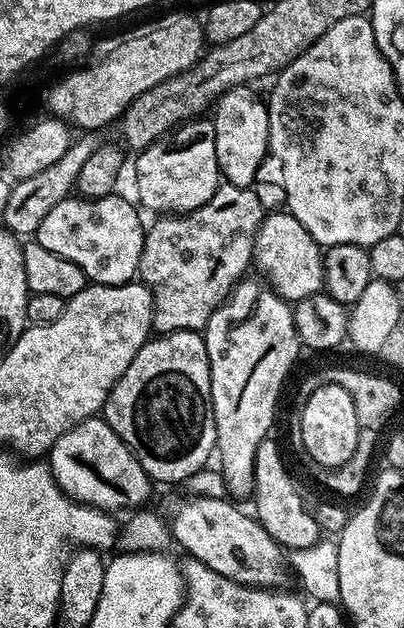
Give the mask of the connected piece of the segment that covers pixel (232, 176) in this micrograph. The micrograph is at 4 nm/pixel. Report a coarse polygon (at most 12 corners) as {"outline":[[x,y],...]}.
{"outline":[[252,86],[212,112],[224,182],[253,187],[269,149],[269,108]]}

